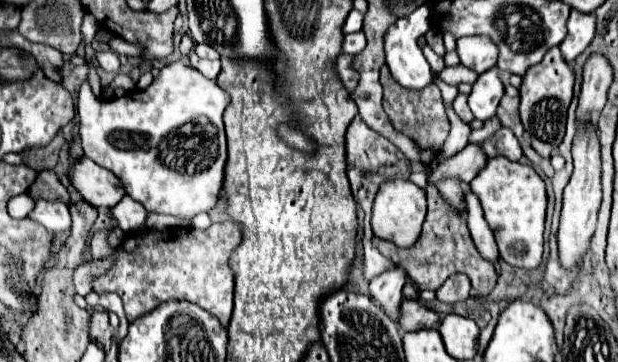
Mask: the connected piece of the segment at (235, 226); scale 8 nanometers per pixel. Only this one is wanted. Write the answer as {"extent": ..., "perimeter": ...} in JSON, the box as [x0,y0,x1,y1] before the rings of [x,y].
{"extent":[90,219,242,327],"perimeter":[[[112,219],[110,227],[92,233],[90,259],[114,259],[114,265],[104,275],[96,275],[92,279],[92,289],[96,293],[118,293],[124,303],[128,321],[146,315],[164,301],[186,299],[216,315],[224,327],[228,325],[234,295],[234,273],[230,267],[230,255],[242,243],[240,223],[214,223],[206,231],[188,227],[172,227],[162,231],[130,231],[122,237],[118,247],[110,247],[108,237],[114,229],[118,229],[116,219]]]}

